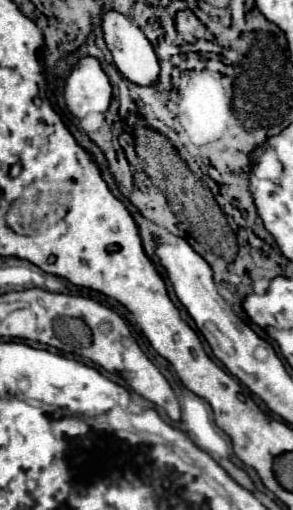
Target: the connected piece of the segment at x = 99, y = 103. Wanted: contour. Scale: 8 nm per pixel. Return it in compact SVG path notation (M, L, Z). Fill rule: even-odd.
M82 58L70 72L64 90L68 110L84 118L90 112L106 112L112 98L108 76L96 58Z

